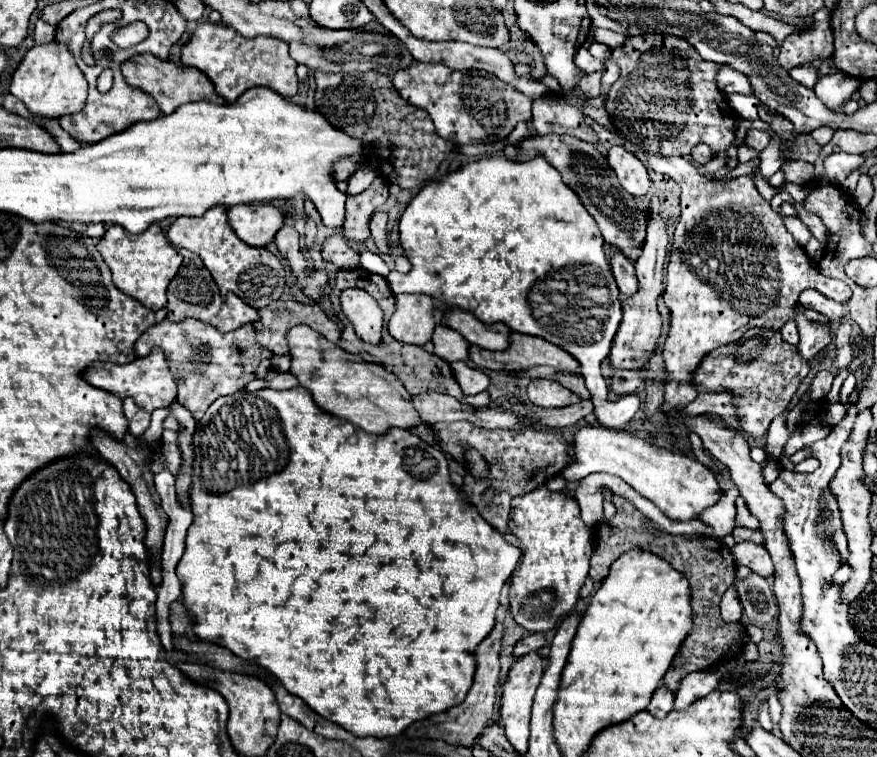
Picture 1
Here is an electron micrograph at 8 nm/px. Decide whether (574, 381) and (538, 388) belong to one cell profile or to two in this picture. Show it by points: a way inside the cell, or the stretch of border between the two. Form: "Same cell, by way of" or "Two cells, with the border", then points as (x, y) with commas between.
Two cells, with the border (527, 381), (534, 378), (552, 379), (579, 395), (582, 400)

